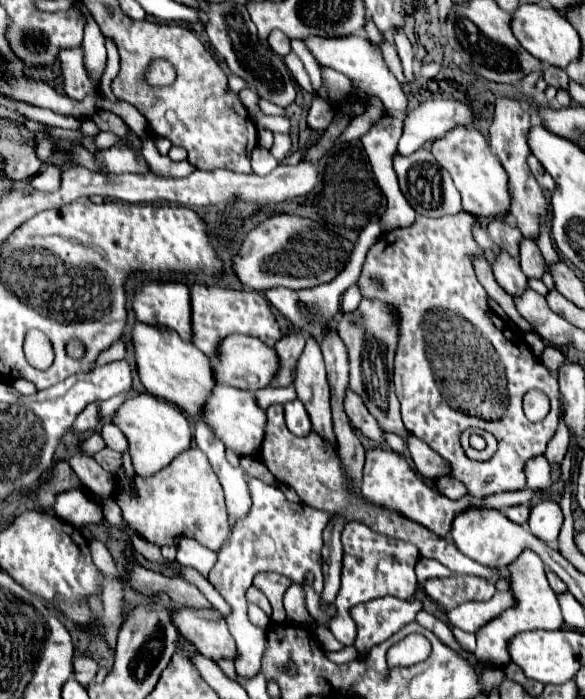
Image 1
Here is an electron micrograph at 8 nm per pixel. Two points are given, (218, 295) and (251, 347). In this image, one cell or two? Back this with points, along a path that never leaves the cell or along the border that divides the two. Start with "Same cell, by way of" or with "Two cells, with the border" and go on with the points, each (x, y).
Two cells, with the border (214, 362), (219, 341), (222, 341), (223, 337), (231, 336), (232, 334), (255, 336), (262, 340), (264, 344), (272, 346)

